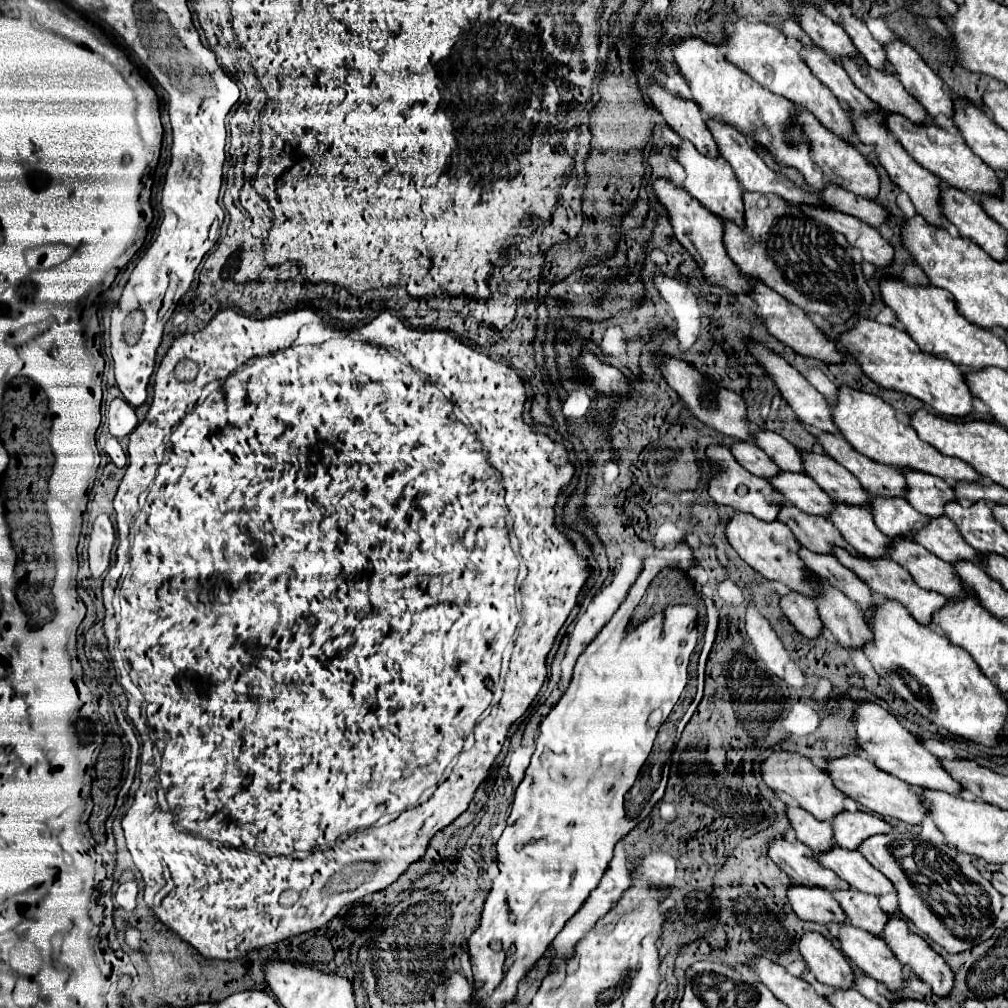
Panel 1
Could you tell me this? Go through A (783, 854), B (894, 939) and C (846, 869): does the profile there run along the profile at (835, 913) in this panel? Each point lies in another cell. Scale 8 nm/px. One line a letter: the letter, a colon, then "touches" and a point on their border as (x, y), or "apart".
A: touches (815, 886)
B: apart
C: apart

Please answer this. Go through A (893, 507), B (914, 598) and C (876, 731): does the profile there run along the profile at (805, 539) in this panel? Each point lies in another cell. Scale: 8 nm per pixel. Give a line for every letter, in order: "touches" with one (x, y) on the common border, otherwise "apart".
A: apart
B: touches (846, 551)
C: apart

